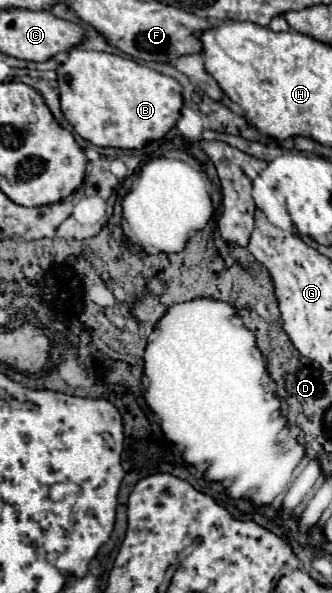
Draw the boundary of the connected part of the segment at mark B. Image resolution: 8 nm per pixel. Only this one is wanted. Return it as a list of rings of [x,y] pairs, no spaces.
[[[75,47],[69,51],[67,63],[57,69],[61,111],[65,119],[73,125],[73,129],[87,141],[99,147],[117,147],[117,149],[141,149],[149,141],[161,139],[181,117],[183,109],[183,93],[181,85],[173,81],[173,77],[161,75],[145,65],[135,63],[133,59],[125,59],[113,53],[103,51],[87,51]]]

